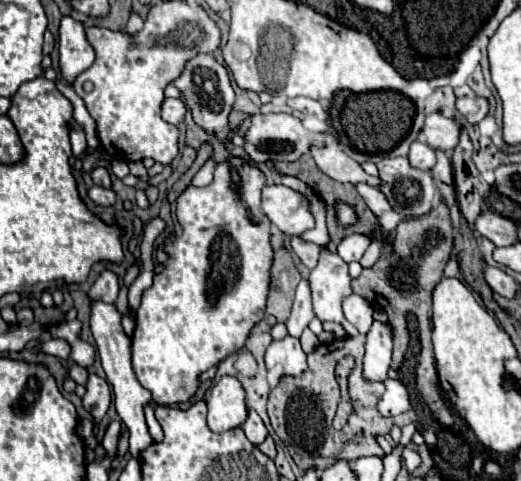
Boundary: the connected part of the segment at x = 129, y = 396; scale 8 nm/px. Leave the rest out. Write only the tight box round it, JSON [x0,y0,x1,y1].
[90,301,152,457]

